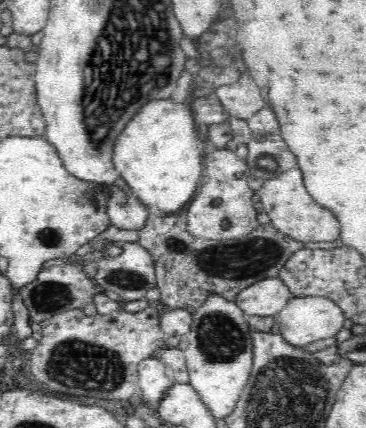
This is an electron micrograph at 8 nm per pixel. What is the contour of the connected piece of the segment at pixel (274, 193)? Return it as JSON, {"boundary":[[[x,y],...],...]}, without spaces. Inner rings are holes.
{"boundary":[[[289,167],[276,176],[267,178],[256,193],[261,199],[261,211],[265,211],[271,224],[284,235],[303,243],[335,241],[340,236],[340,224],[332,211],[318,205],[304,187],[299,167]]]}

